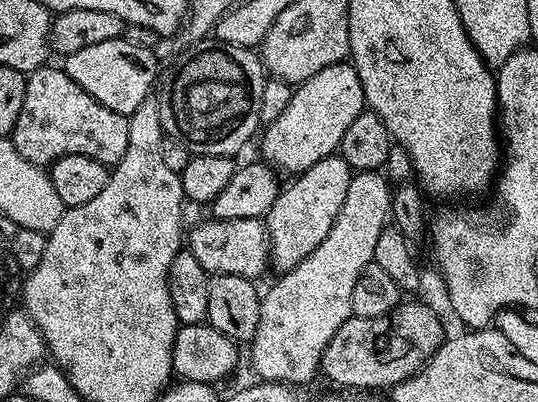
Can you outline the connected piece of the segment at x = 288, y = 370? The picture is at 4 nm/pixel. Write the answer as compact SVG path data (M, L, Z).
M381 171L354 172L348 182L348 198L344 198L344 206L340 206L340 214L328 230L328 238L301 260L291 272L283 272L278 281L270 289L261 293L260 326L256 326L250 348L250 360L254 363L255 377L275 384L309 385L310 379L319 375L322 367L322 355L332 342L332 334L344 326L354 315L352 310L352 290L356 290L356 282L362 271L373 264L376 254L376 242L380 242L380 234L391 219L392 184Z

